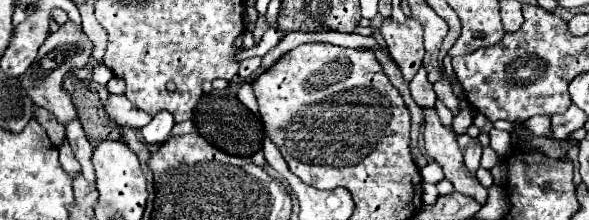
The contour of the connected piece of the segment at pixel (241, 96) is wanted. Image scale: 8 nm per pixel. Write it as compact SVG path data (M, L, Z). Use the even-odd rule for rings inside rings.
M244 82L244 84L240 86L240 90L238 90L238 100L240 100L256 118L260 118L260 114L258 114L258 102L256 102L256 96L254 96L254 92L252 92L252 84L250 84L250 82Z

